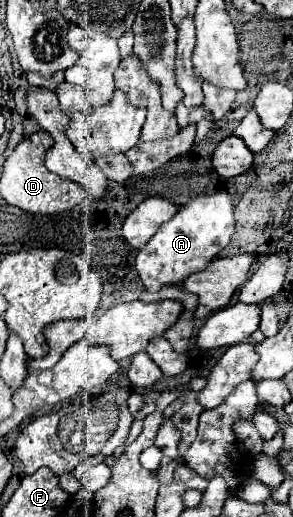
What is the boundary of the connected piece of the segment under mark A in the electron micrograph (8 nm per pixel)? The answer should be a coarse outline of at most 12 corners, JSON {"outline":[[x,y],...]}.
{"outline":[[227,191],[199,195],[139,249],[149,291],[181,285],[235,231]]}

